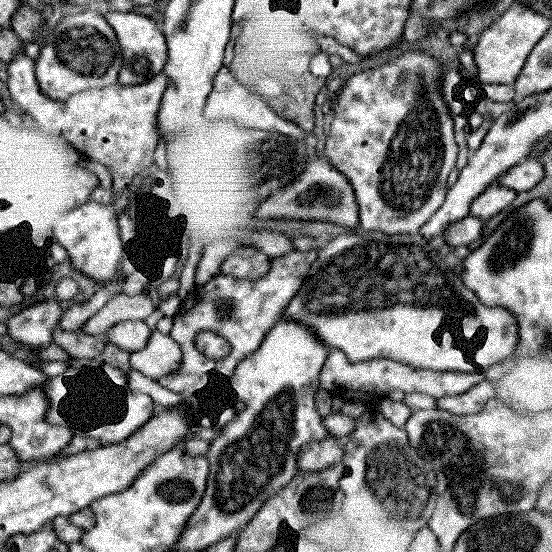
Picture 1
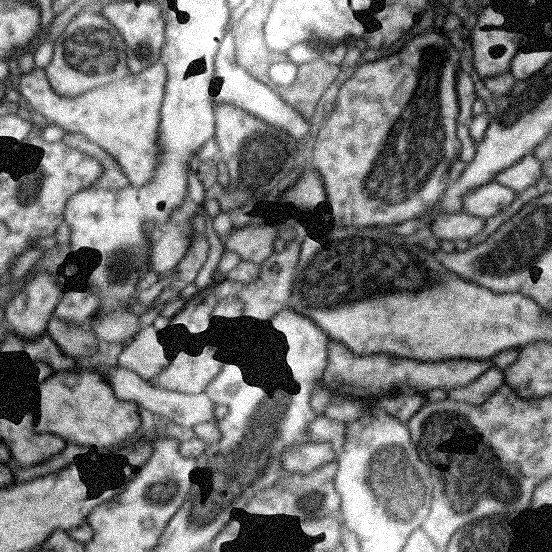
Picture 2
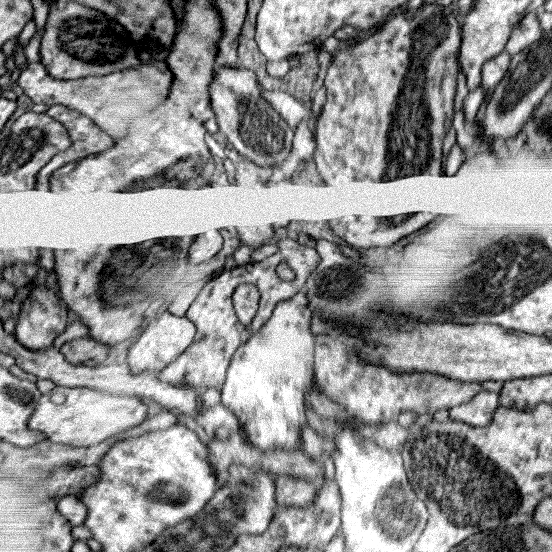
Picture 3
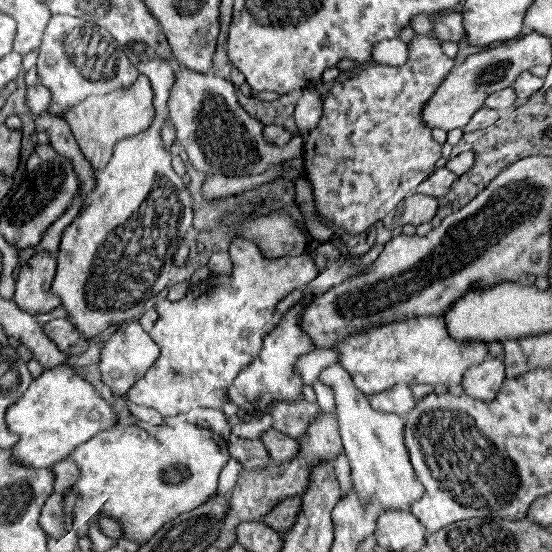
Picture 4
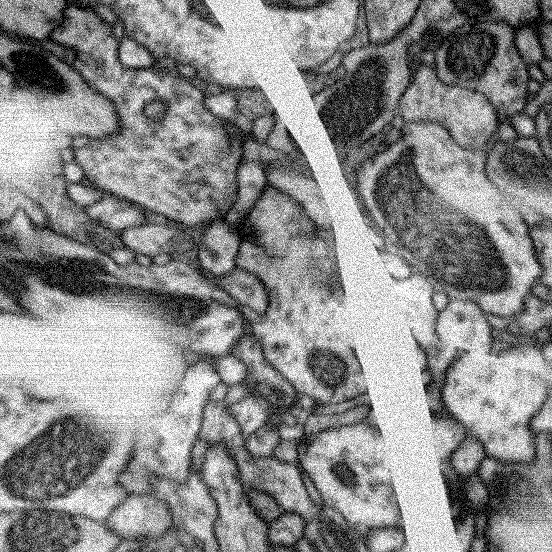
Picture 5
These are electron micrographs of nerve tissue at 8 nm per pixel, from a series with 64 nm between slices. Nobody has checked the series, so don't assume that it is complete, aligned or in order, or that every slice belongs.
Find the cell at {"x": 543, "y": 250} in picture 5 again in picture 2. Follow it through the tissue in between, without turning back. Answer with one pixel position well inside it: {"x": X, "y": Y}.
{"x": 28, "y": 314}

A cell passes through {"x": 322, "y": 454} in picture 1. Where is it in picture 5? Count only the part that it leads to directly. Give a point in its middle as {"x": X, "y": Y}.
{"x": 261, "y": 444}

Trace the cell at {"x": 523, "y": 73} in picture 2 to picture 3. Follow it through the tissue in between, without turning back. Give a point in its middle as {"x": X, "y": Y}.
{"x": 529, "y": 31}

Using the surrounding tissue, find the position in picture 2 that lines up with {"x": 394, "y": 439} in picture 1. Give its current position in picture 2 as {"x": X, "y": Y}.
{"x": 396, "y": 439}

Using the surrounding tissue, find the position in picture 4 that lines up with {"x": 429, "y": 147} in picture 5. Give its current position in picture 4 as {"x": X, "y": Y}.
{"x": 139, "y": 164}

